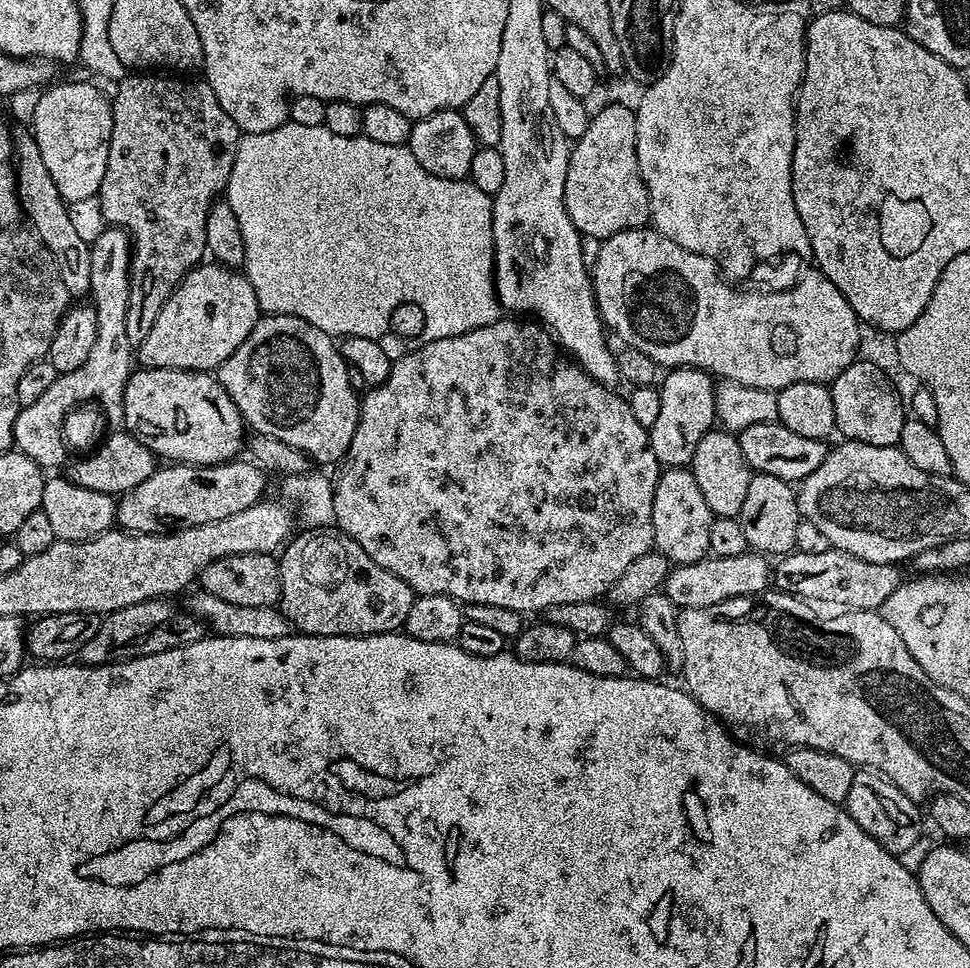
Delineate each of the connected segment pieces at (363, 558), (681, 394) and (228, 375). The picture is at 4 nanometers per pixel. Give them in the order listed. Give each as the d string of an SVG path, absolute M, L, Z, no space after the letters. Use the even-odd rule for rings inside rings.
M335 527L309 528L301 532L301 536L299 536L299 534L293 535L291 539L283 545L282 551L278 556L278 564L281 569L308 568L308 576L304 572L285 571L280 582L278 607L280 613L292 621L297 633L305 636L373 636L374 634L399 632L403 629L404 623L406 622L406 614L410 614L410 606L415 602L417 593L413 592L410 586L406 586L406 582L402 578L398 578L394 574L390 574L390 570L378 566L378 562L374 562L370 558L370 554L366 554L366 550L362 550L362 546L358 546L358 542L354 542L354 538L350 538L345 532L339 531Z
M674 368L663 373L658 387L662 403L658 406L658 418L654 421L654 426L648 429L650 450L654 450L654 458L658 458L658 462L664 468L683 468L691 465L698 442L702 442L705 434L713 431L717 423L716 403L714 402L716 385L713 377L701 368Z
M278 314L277 316L261 315L259 322L254 326L254 330L250 330L246 342L242 342L242 346L238 346L238 350L234 350L234 354L230 354L230 358L226 358L226 362L220 364L218 379L220 385L226 390L226 394L232 396L232 401L238 406L245 425L253 433L273 435L274 438L278 438L282 442L286 442L287 445L296 447L304 452L317 465L318 463L335 465L340 461L350 446L350 438L354 438L354 430L358 430L361 397L358 395L358 392L356 396L355 390L352 389L354 376L348 367L348 363L344 361L344 355L341 354L337 341L330 334L318 330L318 326L310 326L310 322L306 322L297 316L287 316L286 314Z

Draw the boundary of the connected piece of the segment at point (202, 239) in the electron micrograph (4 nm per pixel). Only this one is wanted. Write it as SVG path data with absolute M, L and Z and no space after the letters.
M128 74L115 85L116 96L111 97L114 126L110 134L110 154L106 162L106 174L100 183L98 197L104 215L105 225L122 226L132 238L132 269L130 270L130 298L126 306L126 338L134 346L146 342L146 334L150 334L150 326L154 326L154 318L158 318L158 310L166 306L170 294L184 280L184 275L191 272L197 264L205 259L208 243L206 242L206 218L210 214L210 206L227 189L230 170L234 170L234 154L238 150L238 142L242 135L240 127L222 110L218 98L214 98L214 90L210 90L207 80L203 78L185 78L180 74Z

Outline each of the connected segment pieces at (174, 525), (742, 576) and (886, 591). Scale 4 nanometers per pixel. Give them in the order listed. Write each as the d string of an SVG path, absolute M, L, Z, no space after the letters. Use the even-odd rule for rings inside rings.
M248 458L211 466L168 462L116 500L116 524L126 532L154 534L218 522L257 504L265 495L264 479L265 471Z
M749 550L737 557L718 558L711 555L698 562L675 565L669 569L662 591L674 602L677 609L683 610L717 605L726 598L753 596L765 591L769 584L769 561L761 553Z
M829 546L822 554L793 550L787 556L779 557L774 564L774 584L779 591L787 592L789 596L799 596L817 605L840 604L836 606L857 612L870 612L879 610L886 598L898 590L902 582L900 570L897 565L866 562L854 554L838 552Z

